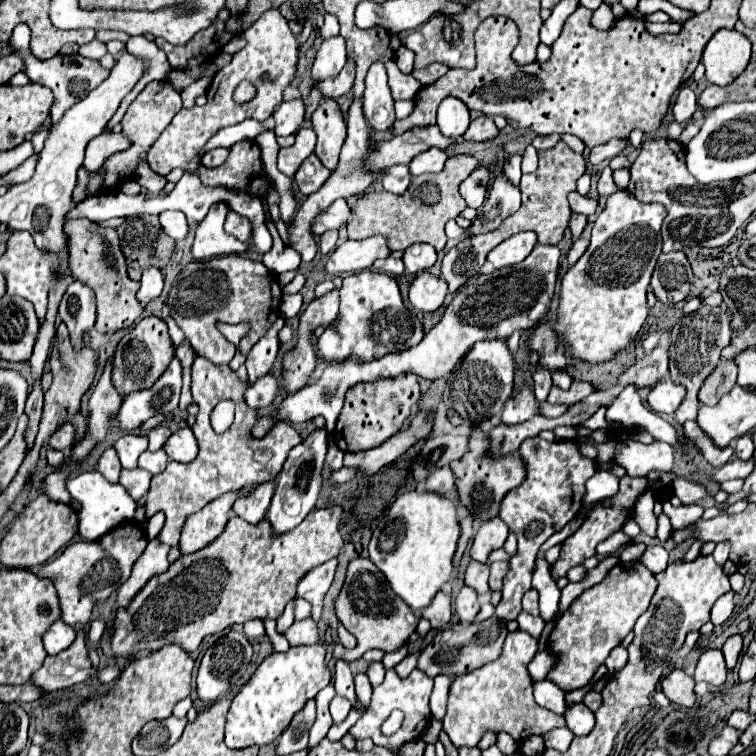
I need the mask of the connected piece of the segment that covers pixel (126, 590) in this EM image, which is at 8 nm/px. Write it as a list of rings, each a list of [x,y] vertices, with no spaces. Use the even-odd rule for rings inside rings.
[[[159,538],[149,540],[145,552],[139,556],[139,560],[133,566],[133,574],[129,576],[127,582],[121,584],[119,588],[119,596],[117,596],[117,606],[127,606],[129,600],[139,592],[139,588],[145,586],[145,582],[167,570],[169,562],[167,562],[167,554],[169,554],[169,546],[163,544]]]

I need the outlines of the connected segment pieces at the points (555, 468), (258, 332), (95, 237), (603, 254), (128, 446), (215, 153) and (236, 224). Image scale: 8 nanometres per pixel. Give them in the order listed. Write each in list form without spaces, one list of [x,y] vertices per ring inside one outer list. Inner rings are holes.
[[[535,436],[523,440],[517,452],[521,454],[527,476],[519,488],[507,492],[499,510],[499,518],[509,526],[511,532],[515,532],[519,540],[519,552],[509,560],[509,572],[503,578],[503,598],[496,607],[495,614],[501,620],[515,620],[519,616],[521,598],[529,590],[539,546],[579,512],[585,494],[585,482],[597,472],[597,462],[581,456],[573,440],[547,442]]]
[[[231,254],[213,260],[197,260],[183,266],[169,292],[167,306],[171,310],[171,318],[185,332],[185,338],[191,342],[193,350],[199,356],[205,356],[215,364],[229,364],[237,352],[247,354],[253,348],[253,344],[263,334],[267,334],[271,324],[281,314],[281,296],[283,294],[279,290],[277,278],[261,262],[255,262],[247,256]],[[247,320],[251,322],[251,330],[245,338],[241,338],[237,346],[231,344],[217,330],[217,322],[239,324]]]
[[[69,220],[65,224],[67,232],[67,258],[69,270],[75,280],[85,282],[97,300],[97,322],[95,330],[99,332],[115,332],[121,328],[129,328],[143,312],[141,304],[135,298],[139,290],[139,282],[133,282],[127,274],[127,260],[121,250],[121,240],[115,228],[97,226],[91,220]]]
[[[619,190],[607,198],[603,212],[593,224],[587,252],[567,270],[561,282],[561,302],[555,330],[569,342],[569,348],[565,350],[567,356],[593,364],[607,362],[637,336],[647,320],[647,288],[651,282],[651,272],[661,254],[661,220],[665,214],[667,212],[663,204],[643,204],[627,190]]]
[[[125,434],[115,442],[115,450],[119,454],[123,468],[135,468],[137,458],[147,450],[147,436],[137,434]]]
[[[215,148],[215,150],[207,152],[207,154],[201,158],[201,162],[203,162],[205,166],[209,166],[209,168],[219,166],[219,164],[223,164],[223,160],[227,160],[227,152],[231,152],[231,150],[229,150],[229,148]]]
[[[229,212],[227,222],[225,222],[225,232],[235,236],[237,240],[249,244],[251,242],[252,225],[245,216],[239,216],[237,212]]]

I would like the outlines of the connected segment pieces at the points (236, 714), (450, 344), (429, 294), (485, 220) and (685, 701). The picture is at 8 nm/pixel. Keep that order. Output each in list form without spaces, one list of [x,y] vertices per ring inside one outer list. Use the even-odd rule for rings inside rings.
[[[321,644],[295,646],[287,652],[273,652],[257,666],[251,680],[233,698],[225,724],[225,744],[229,748],[271,744],[283,734],[291,718],[305,706],[305,702],[315,698],[315,694],[329,682],[331,672],[325,664],[325,648]]]
[[[537,244],[533,252],[519,264],[495,270],[491,274],[479,274],[471,278],[453,298],[453,302],[447,306],[443,318],[437,326],[425,334],[425,338],[405,350],[405,352],[393,352],[385,354],[379,360],[371,362],[359,362],[355,358],[345,360],[343,364],[331,364],[325,368],[323,376],[311,384],[305,386],[307,390],[291,394],[283,406],[279,408],[277,416],[263,416],[253,428],[253,434],[257,438],[265,436],[267,428],[271,428],[277,420],[291,420],[291,422],[305,422],[315,416],[323,416],[327,420],[327,430],[333,432],[339,410],[343,406],[345,392],[355,386],[357,382],[373,382],[379,378],[395,378],[401,374],[417,374],[421,378],[437,380],[447,376],[453,366],[467,354],[467,350],[479,342],[479,340],[493,340],[493,338],[509,338],[511,332],[519,328],[533,328],[539,324],[539,320],[545,316],[553,292],[555,292],[555,278],[559,270],[559,248],[551,244]],[[325,390],[333,394],[331,400],[325,400]]]
[[[419,272],[409,288],[409,302],[421,312],[435,312],[447,296],[447,282],[443,278]]]
[[[495,172],[495,180],[489,190],[487,202],[479,208],[479,216],[473,220],[469,228],[461,228],[454,219],[451,219],[445,225],[445,233],[449,239],[463,240],[467,236],[483,234],[483,232],[493,232],[499,228],[499,224],[515,214],[521,204],[521,194],[519,188],[511,186],[507,178],[499,172]]]
[[[671,670],[669,676],[663,678],[661,688],[665,692],[665,696],[685,708],[691,708],[695,704],[695,692],[693,692],[693,676],[689,676],[685,670]]]

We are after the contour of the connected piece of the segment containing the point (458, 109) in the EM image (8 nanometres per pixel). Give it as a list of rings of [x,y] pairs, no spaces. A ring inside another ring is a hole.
[[[449,96],[441,102],[437,112],[437,124],[443,132],[443,136],[459,138],[469,128],[469,108],[459,98]]]

